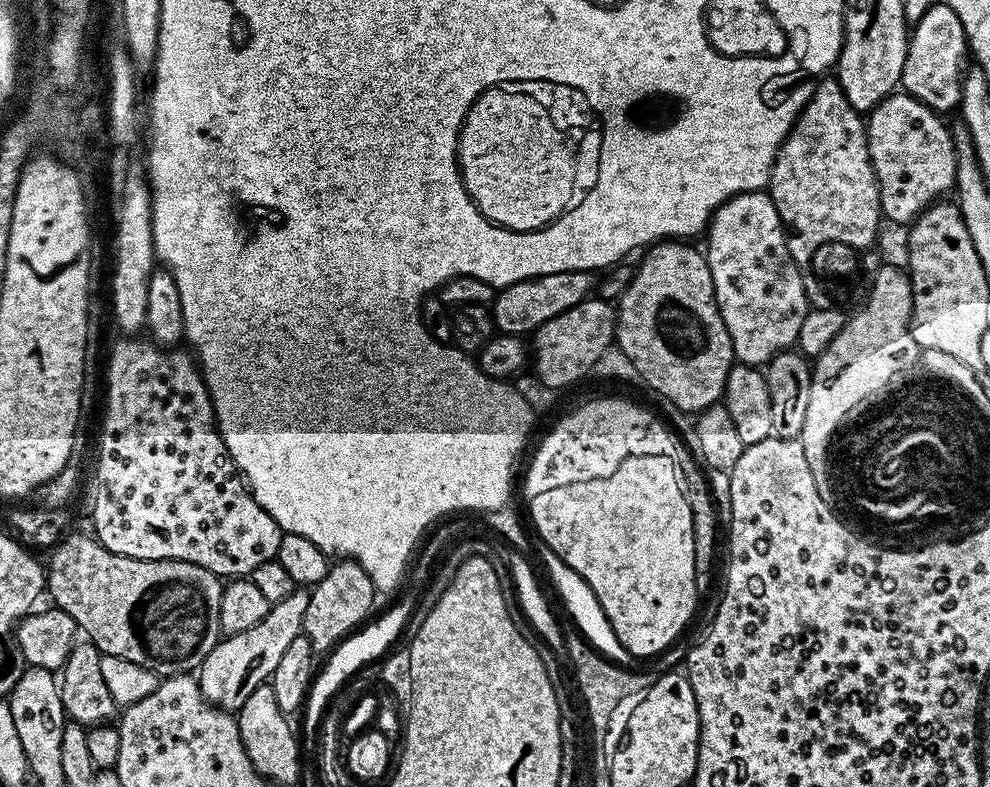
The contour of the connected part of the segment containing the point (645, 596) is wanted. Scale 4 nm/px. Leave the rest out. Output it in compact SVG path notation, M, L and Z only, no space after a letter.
M657 455L646 457L627 457L614 474L596 481L578 482L574 485L552 489L546 494L539 494L527 501L528 512L532 515L532 524L541 536L542 544L549 547L570 570L578 573L593 591L594 597L601 604L610 626L617 635L617 640L628 652L629 657L656 656L663 648L668 648L680 636L680 631L688 624L688 619L696 612L696 567L694 566L694 526L692 525L692 511L688 505L688 494L680 478L680 470L676 467L675 459Z

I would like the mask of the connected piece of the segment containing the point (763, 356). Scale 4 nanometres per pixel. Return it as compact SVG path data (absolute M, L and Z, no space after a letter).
M764 190L739 192L712 213L707 236L706 259L716 291L716 305L730 334L733 357L742 364L764 366L781 350L791 349L799 341L802 318L810 311L809 289L804 287L802 269L790 254L788 234L771 195Z

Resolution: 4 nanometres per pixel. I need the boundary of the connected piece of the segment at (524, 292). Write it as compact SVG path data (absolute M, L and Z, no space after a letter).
M559 272L558 274L542 274L522 282L514 282L510 286L499 289L490 303L492 323L497 333L521 338L535 333L550 318L558 318L566 310L578 306L589 299L594 292L593 273Z

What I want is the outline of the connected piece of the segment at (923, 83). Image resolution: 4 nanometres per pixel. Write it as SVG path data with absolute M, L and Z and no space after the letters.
M942 2L932 3L910 32L906 62L900 75L903 91L937 114L955 113L960 107L964 56L966 60L966 41L958 14Z

